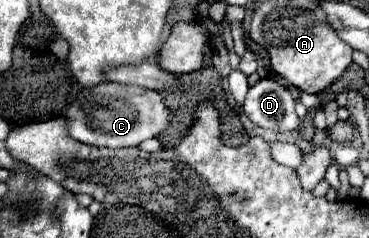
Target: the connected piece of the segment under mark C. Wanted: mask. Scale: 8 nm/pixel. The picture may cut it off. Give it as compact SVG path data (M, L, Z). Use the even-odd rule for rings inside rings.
M102 83L94 89L82 89L66 113L72 139L94 147L138 147L142 141L158 137L170 125L170 109L158 91L144 87Z

